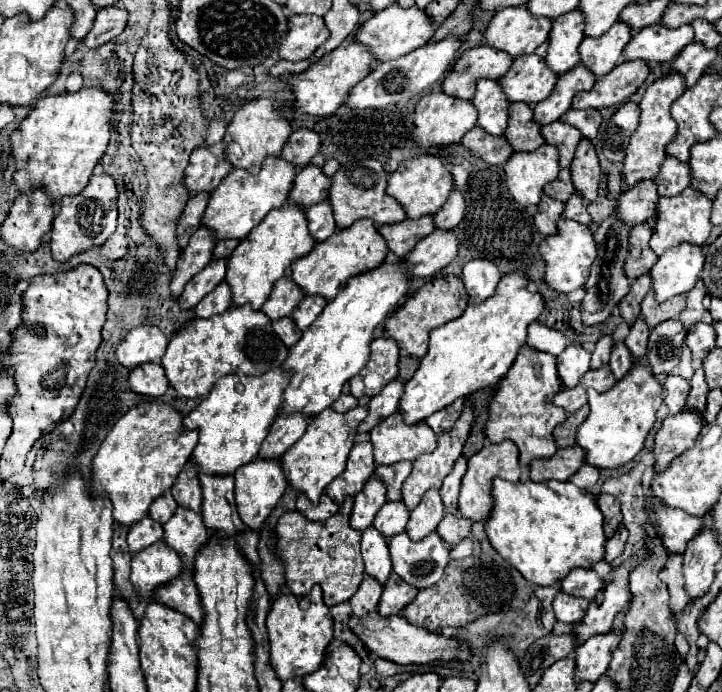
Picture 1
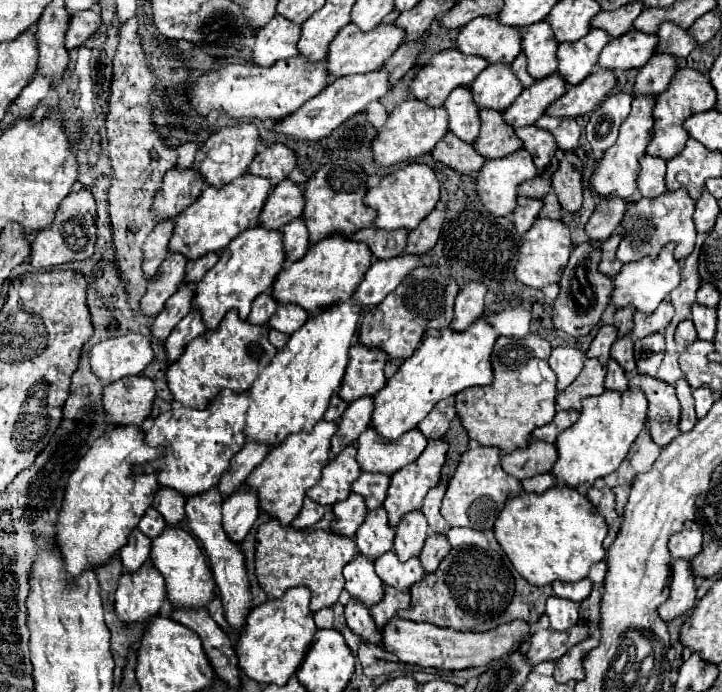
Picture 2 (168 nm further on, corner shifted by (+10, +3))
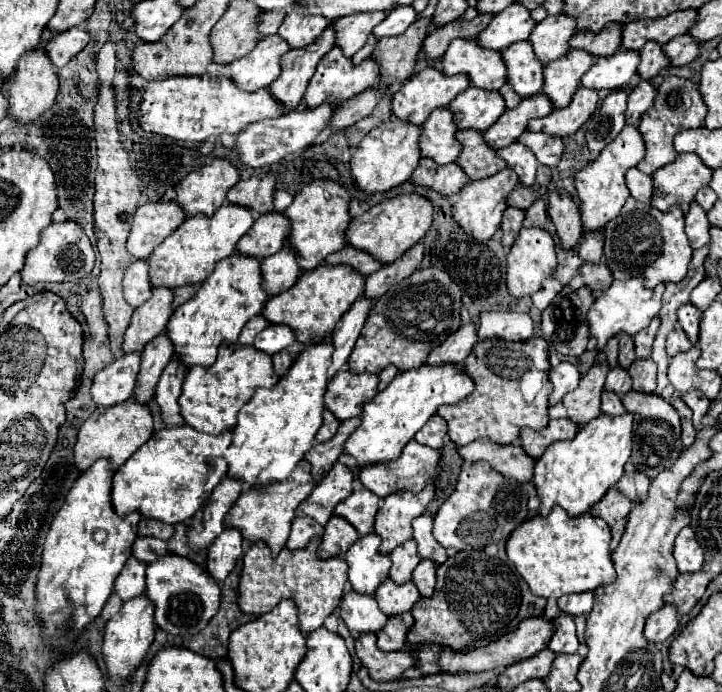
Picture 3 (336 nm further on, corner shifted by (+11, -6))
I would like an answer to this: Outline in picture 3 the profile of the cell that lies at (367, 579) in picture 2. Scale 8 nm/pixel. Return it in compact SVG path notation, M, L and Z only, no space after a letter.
M353 589L341 599L341 617L353 635L367 631L375 633L387 621L375 597L365 597L365 593L353 593Z

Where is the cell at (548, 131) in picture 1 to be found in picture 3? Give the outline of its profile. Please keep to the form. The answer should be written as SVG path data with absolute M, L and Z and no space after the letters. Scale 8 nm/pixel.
M513 143L503 149L497 149L497 155L507 161L507 165L519 175L519 181L523 185L535 183L539 161L537 161L537 157L533 157L531 149L525 149L525 145L521 145L521 143Z

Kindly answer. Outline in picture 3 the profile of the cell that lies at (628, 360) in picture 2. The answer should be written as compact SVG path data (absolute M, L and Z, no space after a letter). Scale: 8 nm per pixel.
M621 367L611 369L607 375L607 381L605 381L605 389L615 391L617 395L631 391L631 377L629 377L627 369L621 369Z

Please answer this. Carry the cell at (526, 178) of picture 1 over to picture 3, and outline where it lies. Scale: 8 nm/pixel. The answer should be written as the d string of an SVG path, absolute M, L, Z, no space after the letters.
M503 169L501 173L493 175L493 177L485 177L481 181L469 181L455 205L453 205L453 217L455 221L467 231L473 235L475 241L487 241L493 237L493 233L501 227L501 217L503 217L503 211L507 207L507 195L519 185L517 181L517 173L513 173L513 169Z

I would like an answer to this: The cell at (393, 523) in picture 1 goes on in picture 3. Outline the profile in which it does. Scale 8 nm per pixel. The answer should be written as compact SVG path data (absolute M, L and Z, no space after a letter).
M375 531L359 537L351 549L345 553L345 561L349 563L349 581L355 591L373 595L377 585L387 579L391 559L379 551L381 537Z

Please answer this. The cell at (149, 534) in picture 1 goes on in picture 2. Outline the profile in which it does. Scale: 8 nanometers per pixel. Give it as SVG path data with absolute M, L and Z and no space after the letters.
M132 532L130 542L120 550L120 560L126 572L136 572L150 558L150 538L142 532Z

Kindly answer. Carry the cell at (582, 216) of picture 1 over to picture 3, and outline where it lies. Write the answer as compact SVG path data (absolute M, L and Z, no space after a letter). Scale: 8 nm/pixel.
M537 199L527 211L525 211L525 227L543 227L547 221L547 207L543 199Z

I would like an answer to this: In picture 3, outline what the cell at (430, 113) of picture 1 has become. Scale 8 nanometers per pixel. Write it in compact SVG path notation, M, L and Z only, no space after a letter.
M391 117L389 121L371 129L351 157L351 175L355 183L367 193L377 193L377 191L389 191L407 181L421 159L419 139L421 139L421 125L413 125L397 117Z

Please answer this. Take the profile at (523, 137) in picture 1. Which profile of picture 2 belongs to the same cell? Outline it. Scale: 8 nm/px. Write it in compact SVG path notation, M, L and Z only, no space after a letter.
M480 110L480 134L474 140L474 150L486 160L504 158L516 150L520 150L518 138L514 136L514 128L504 124L502 112L486 112Z

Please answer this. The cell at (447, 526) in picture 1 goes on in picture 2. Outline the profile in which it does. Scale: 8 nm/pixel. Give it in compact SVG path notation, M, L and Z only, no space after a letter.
M428 536L424 542L424 548L420 552L420 562L426 574L434 572L434 568L438 568L438 564L442 562L442 558L450 552L450 542L446 540L446 536Z

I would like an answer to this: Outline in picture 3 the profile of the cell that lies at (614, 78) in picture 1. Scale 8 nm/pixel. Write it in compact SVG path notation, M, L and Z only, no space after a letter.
M579 87L573 93L571 103L567 107L553 109L553 113L549 113L547 117L529 121L529 131L543 131L557 137L573 135L593 115L597 103L599 103L599 95L595 89Z

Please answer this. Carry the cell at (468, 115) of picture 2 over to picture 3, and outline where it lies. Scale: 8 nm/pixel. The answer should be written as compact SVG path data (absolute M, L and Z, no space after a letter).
M449 107L435 109L423 123L421 155L431 157L439 165L457 161L461 145L457 145L457 125L453 125L453 111Z

